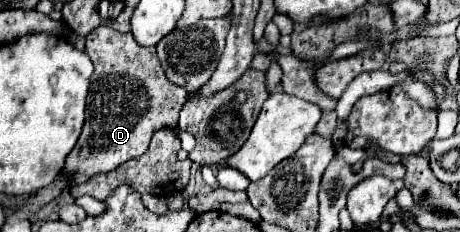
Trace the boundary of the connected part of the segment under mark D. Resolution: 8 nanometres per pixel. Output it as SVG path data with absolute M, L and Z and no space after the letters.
M97 27L85 37L85 53L95 63L95 75L91 77L91 91L87 95L85 127L63 167L69 187L85 183L95 175L107 175L121 163L141 157L155 131L177 127L179 111L187 101L187 89L173 85L165 77L155 47L139 45L133 33Z

